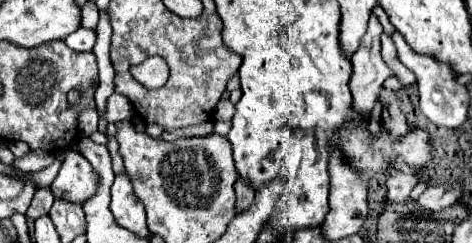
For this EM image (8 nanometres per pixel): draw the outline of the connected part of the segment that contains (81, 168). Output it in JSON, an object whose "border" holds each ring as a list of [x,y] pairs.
{"border":[[[75,149],[65,151],[63,165],[51,187],[53,195],[83,205],[97,193],[97,187],[99,187],[99,175],[93,169],[93,165],[79,151]]]}

